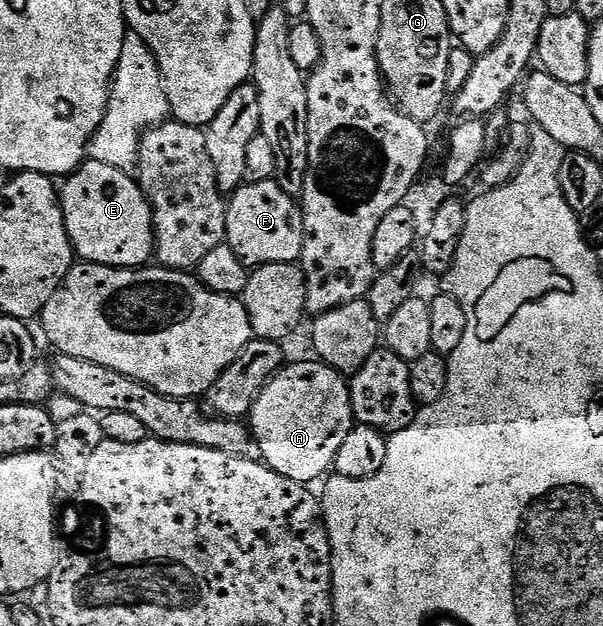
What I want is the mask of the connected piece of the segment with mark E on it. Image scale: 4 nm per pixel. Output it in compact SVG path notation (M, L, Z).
M88 159L61 184L61 205L68 238L74 255L88 264L104 264L110 268L141 268L152 259L155 250L155 223L151 217L151 204L139 189L134 175L105 166L105 162Z

